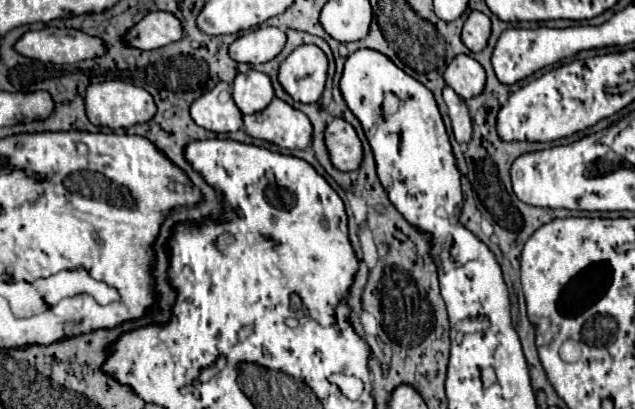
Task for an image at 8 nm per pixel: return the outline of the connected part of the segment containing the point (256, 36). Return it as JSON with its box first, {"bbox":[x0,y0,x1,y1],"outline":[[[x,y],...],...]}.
{"bbox":[230,26,286,64],"outline":[[[262,26],[242,34],[230,44],[230,58],[246,64],[262,64],[276,58],[286,44],[286,32],[272,26]]]}

